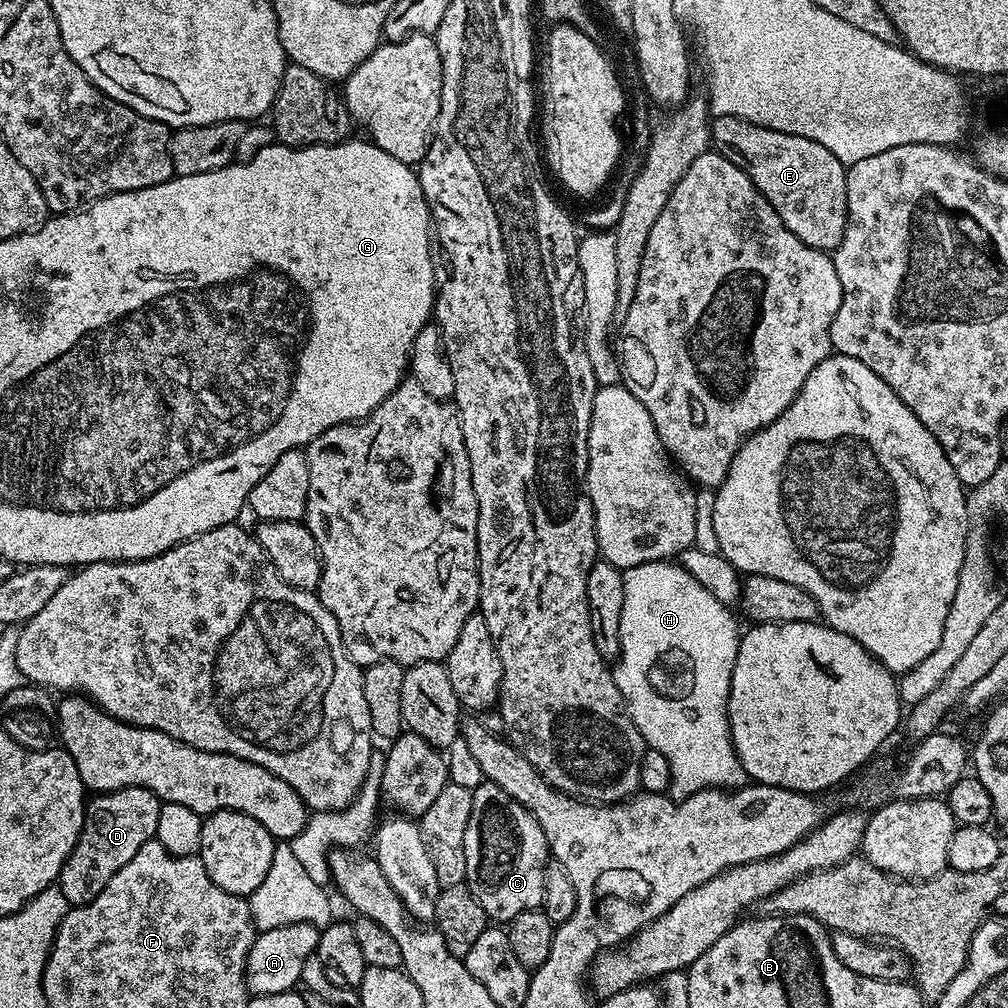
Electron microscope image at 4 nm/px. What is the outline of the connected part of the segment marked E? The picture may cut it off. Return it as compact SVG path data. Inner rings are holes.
M718 116L710 124L710 140L715 151L721 152L738 170L742 170L754 182L754 186L774 206L778 218L806 246L817 248L829 254L836 251L842 242L842 234L846 230L848 211L846 210L846 166L826 150L826 146L818 146L810 138L802 138L798 134L782 134L778 130L770 130L766 126L758 126L749 120L737 116Z

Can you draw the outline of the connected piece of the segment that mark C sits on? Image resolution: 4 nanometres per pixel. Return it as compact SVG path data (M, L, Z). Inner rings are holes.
M483 783L472 789L470 822L466 826L466 886L478 898L489 921L507 922L531 908L539 909L544 902L544 868L550 862L550 849L542 826L502 786Z

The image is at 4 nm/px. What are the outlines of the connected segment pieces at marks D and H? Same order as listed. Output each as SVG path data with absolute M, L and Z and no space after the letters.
M119 788L93 795L87 801L78 842L70 858L66 858L58 881L69 906L94 902L94 898L106 890L106 882L110 882L146 842L153 840L161 803L160 797L149 788Z
M655 560L623 569L622 573L625 602L621 614L621 650L612 668L612 679L645 745L666 754L672 775L671 795L683 798L704 788L741 787L746 780L744 767L736 757L728 725L730 678L742 635L742 628L732 617L733 609L718 602L678 562Z

